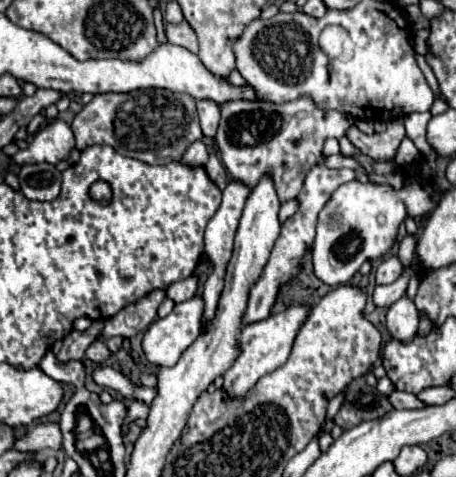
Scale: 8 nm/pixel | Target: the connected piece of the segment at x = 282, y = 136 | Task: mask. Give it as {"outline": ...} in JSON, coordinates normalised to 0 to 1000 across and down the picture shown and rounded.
{"outline":[[[662,203],[636,216],[588,216],[588,212],[500,212],[482,220],[487,249],[474,279],[474,300],[487,325],[491,350],[513,375],[557,392],[579,363],[596,363],[614,421],[636,421],[662,396],[671,358],[702,346],[706,304],[719,287],[754,287],[759,270],[776,258],[763,241],[741,233],[697,229],[684,208]]]}

